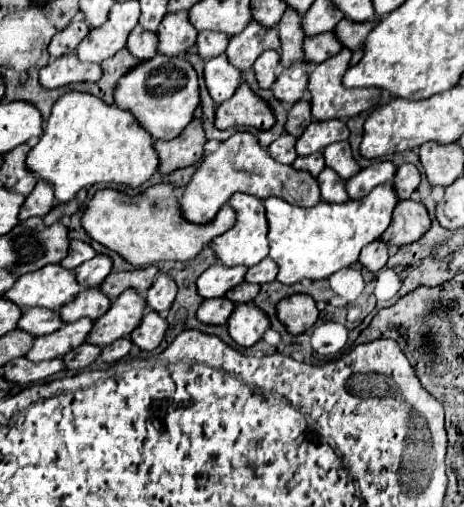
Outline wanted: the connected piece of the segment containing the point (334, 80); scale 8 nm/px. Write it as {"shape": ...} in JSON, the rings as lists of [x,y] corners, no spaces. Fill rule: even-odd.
{"shape":[[[338,53],[326,59],[322,65],[316,65],[308,79],[308,93],[310,93],[310,107],[314,121],[330,121],[330,119],[350,119],[360,115],[362,111],[372,109],[378,105],[380,89],[342,89],[342,73],[346,73],[350,63],[350,53]]]}

